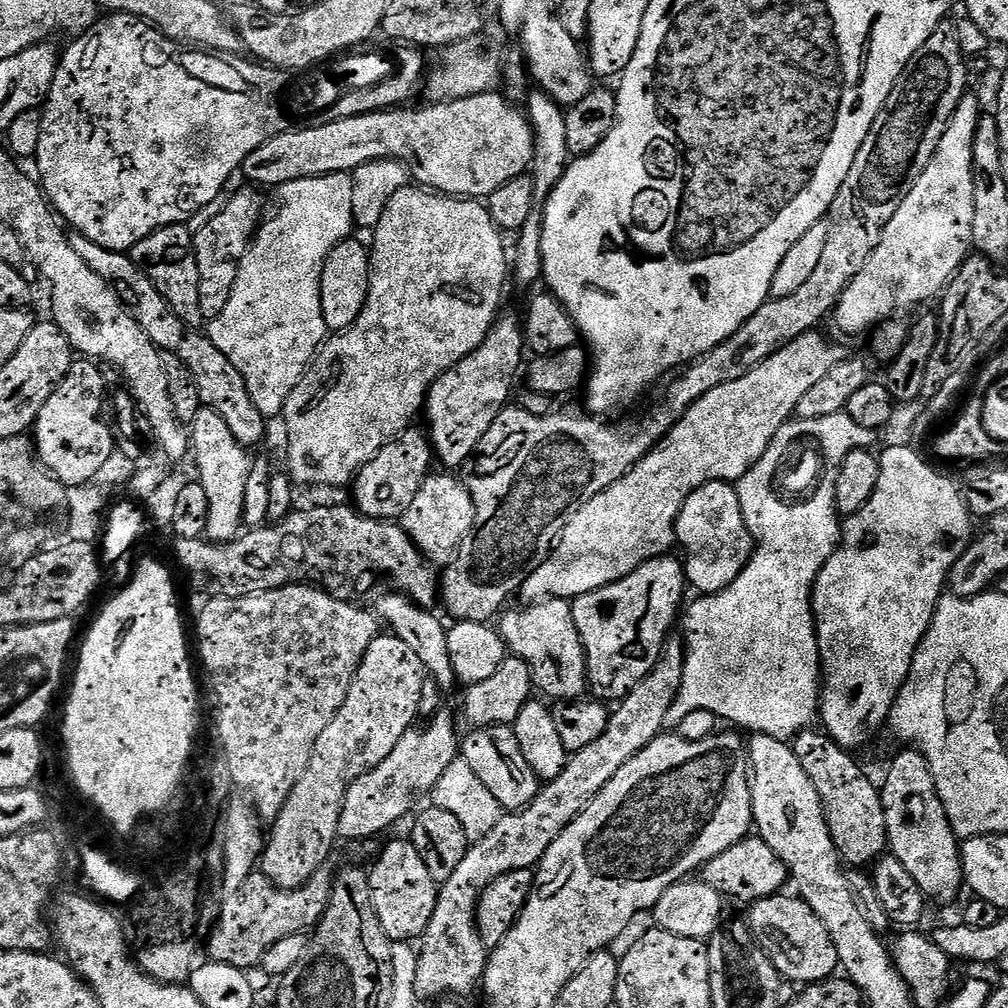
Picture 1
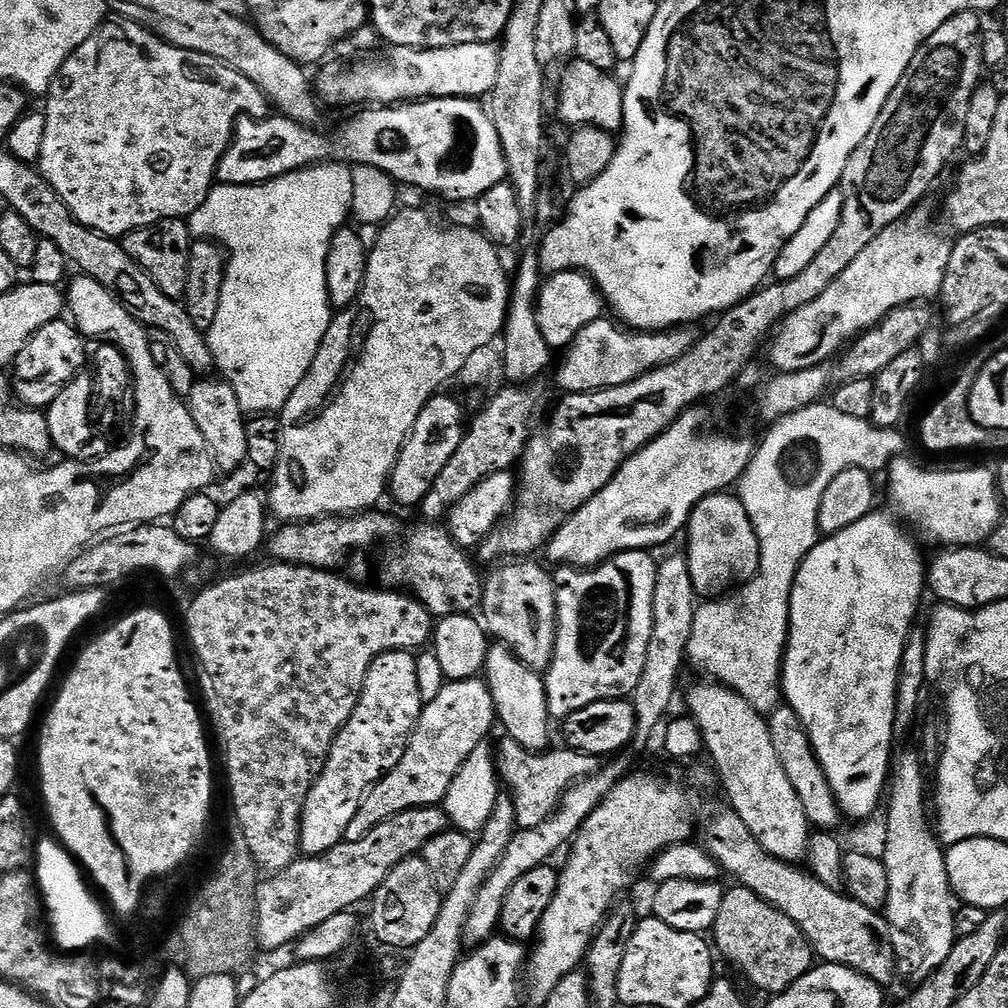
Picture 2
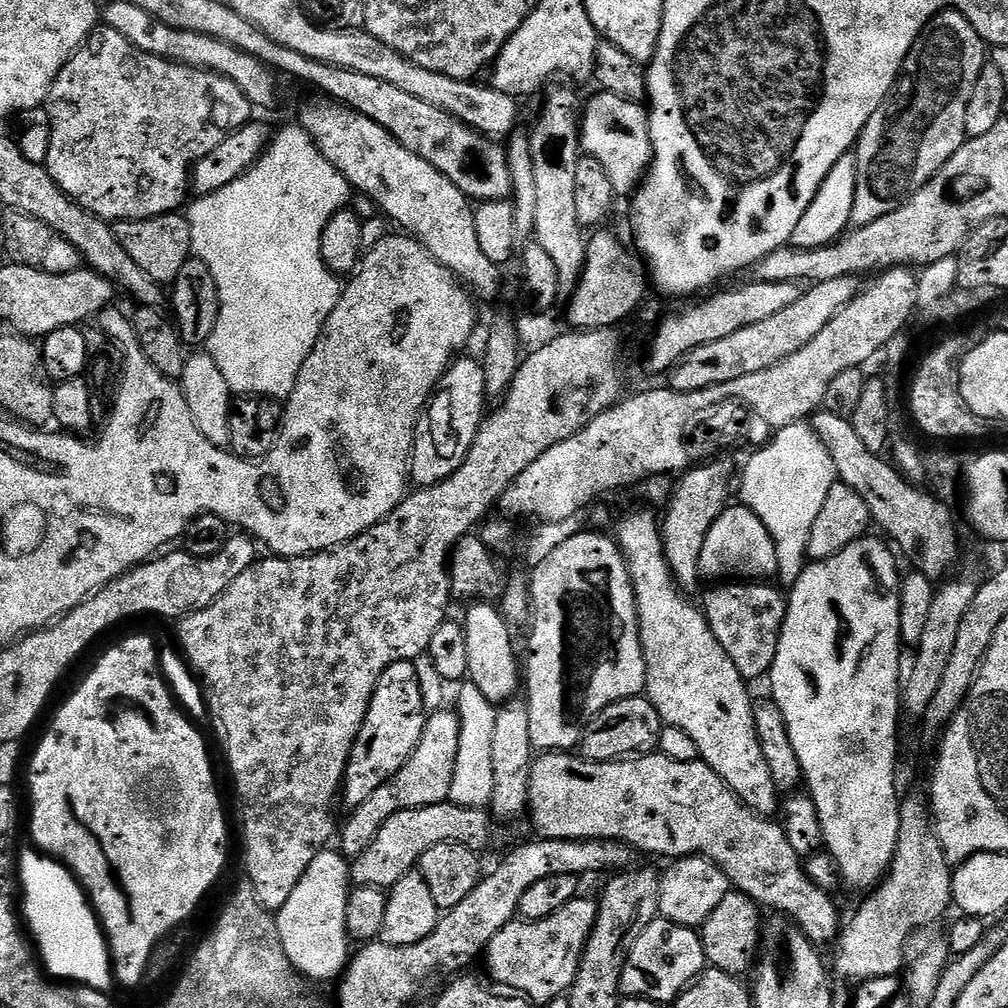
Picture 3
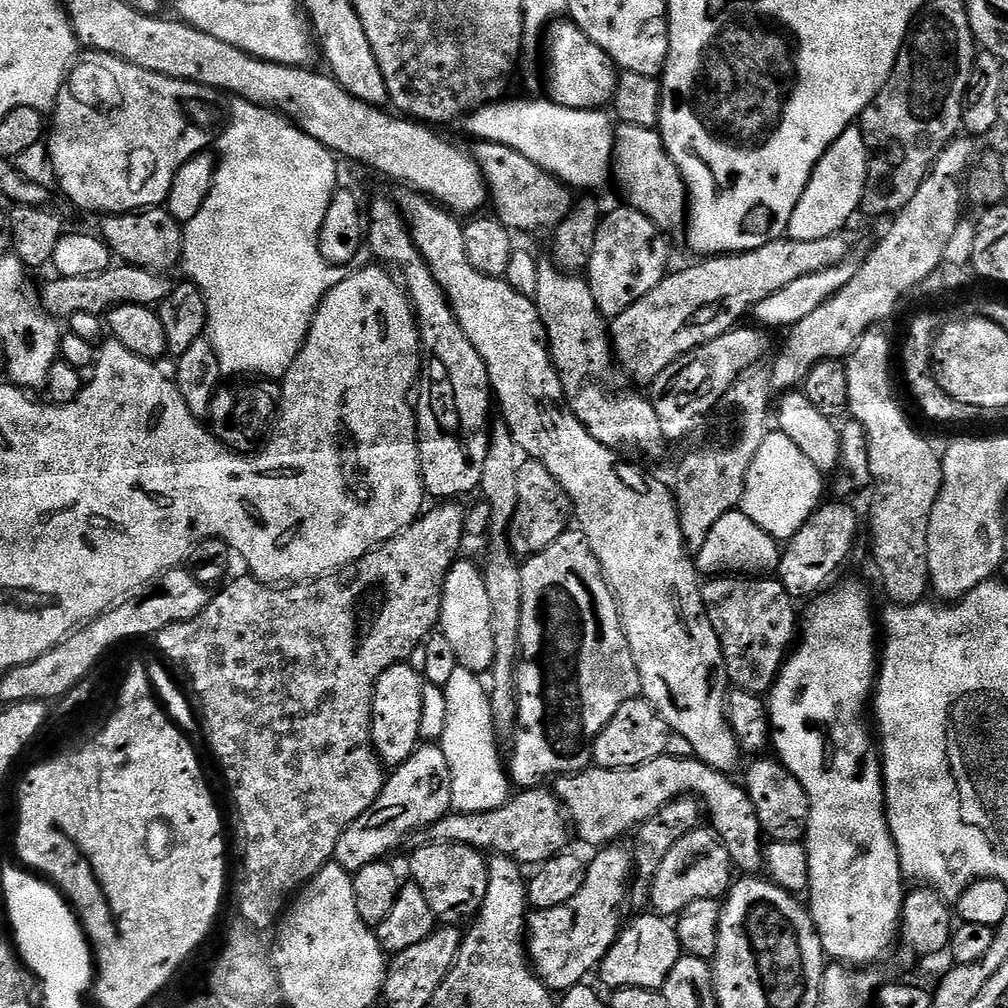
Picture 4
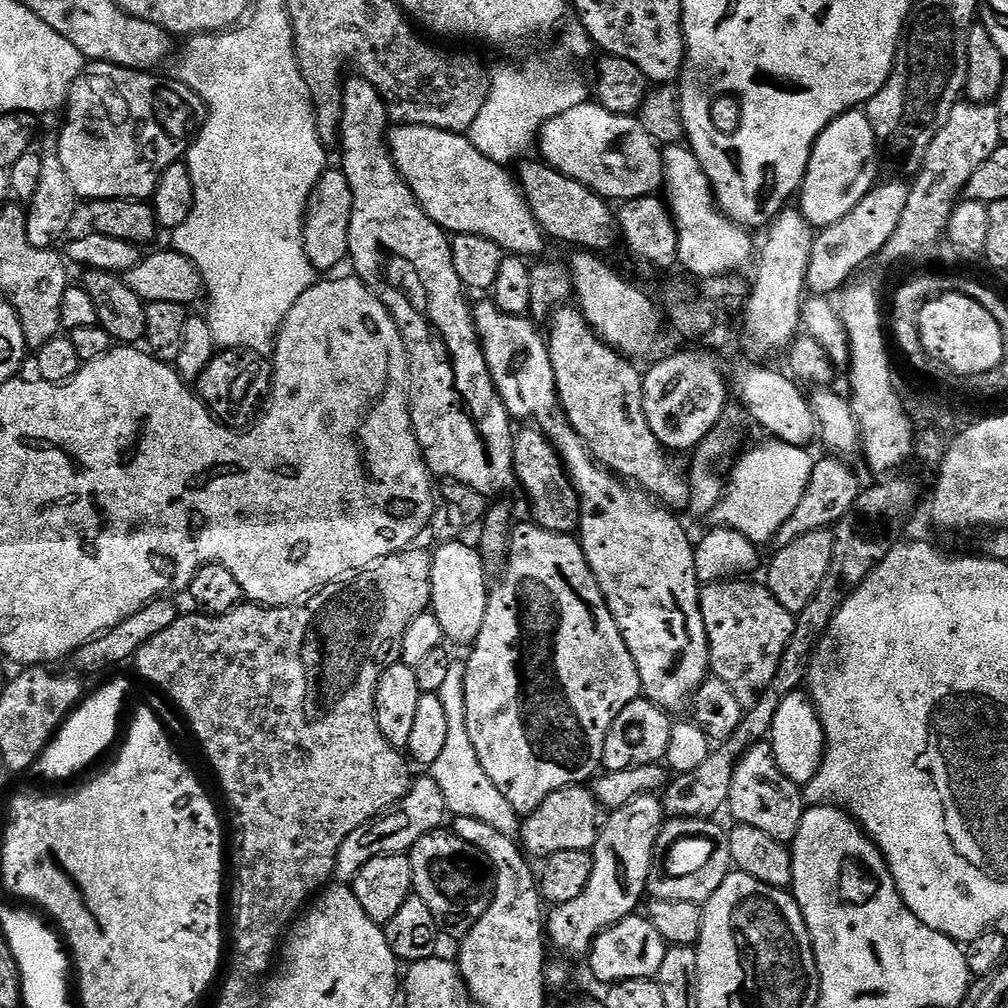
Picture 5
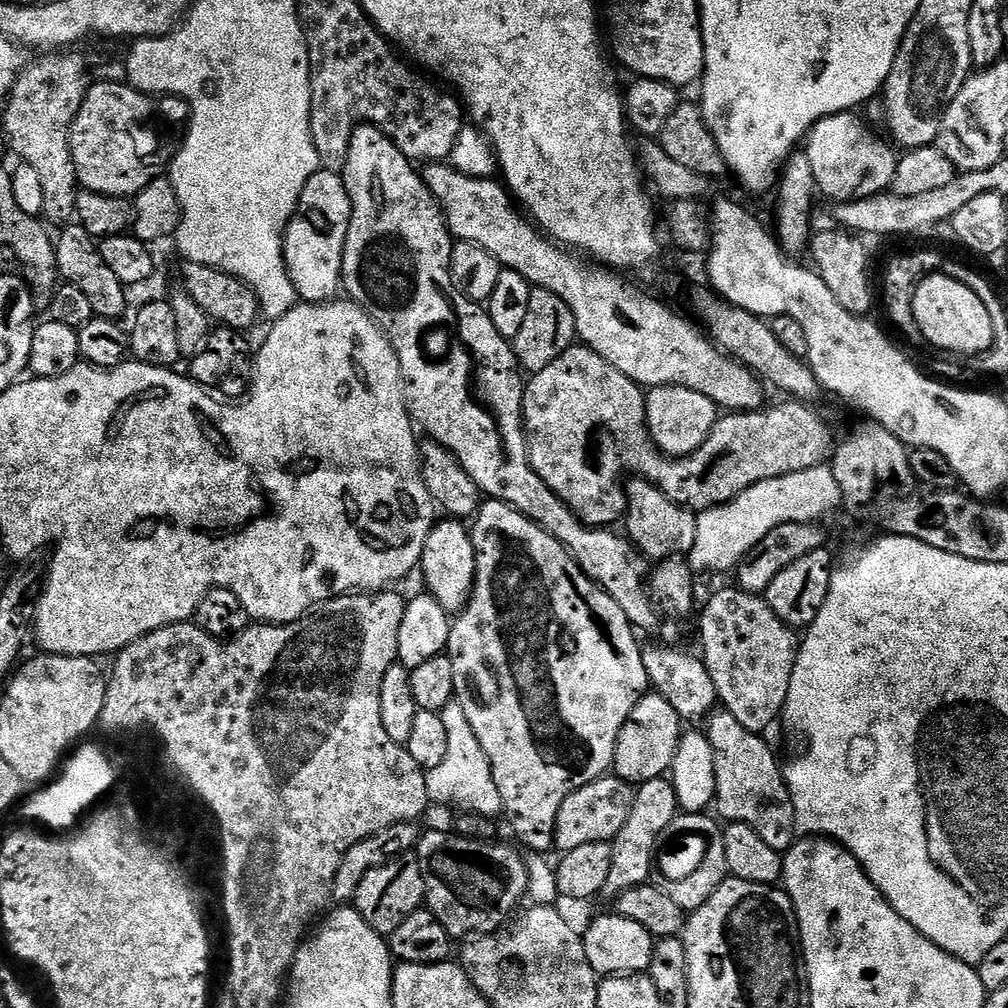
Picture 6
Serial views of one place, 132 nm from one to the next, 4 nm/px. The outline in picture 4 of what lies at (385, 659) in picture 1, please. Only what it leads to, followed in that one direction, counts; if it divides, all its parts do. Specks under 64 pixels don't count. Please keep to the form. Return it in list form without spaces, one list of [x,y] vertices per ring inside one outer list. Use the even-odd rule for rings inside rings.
[[[401,662],[390,666],[374,685],[372,699],[372,745],[385,769],[397,768],[410,754],[414,754],[422,741],[422,690],[426,683],[423,675],[411,668],[411,663]]]

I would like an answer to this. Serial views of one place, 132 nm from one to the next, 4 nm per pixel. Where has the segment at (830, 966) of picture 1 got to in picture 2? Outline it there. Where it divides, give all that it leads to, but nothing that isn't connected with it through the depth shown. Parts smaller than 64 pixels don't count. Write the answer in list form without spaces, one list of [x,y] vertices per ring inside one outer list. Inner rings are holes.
[[[732,886],[732,889],[729,887],[725,891],[722,906],[718,906],[718,918],[713,922],[710,932],[711,935],[716,935],[715,951],[719,955],[721,952],[760,992],[768,992],[767,994],[784,992],[794,982],[798,982],[802,974],[806,974],[814,967],[814,953],[802,930],[798,930],[798,926],[794,926],[794,922],[790,922],[790,918],[786,918],[782,910],[770,906],[761,896],[748,888]]]

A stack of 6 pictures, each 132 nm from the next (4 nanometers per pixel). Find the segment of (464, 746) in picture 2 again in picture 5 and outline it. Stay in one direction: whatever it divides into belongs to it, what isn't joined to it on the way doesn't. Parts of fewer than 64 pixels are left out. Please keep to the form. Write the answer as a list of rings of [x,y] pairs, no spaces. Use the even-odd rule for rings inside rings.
[[[424,774],[424,777],[413,779],[412,786],[399,804],[384,813],[383,816],[365,824],[364,827],[354,830],[336,855],[335,879],[339,883],[351,885],[358,870],[370,862],[370,858],[382,858],[383,856],[399,856],[411,853],[413,846],[426,834],[437,831],[449,815],[446,806],[446,798],[442,798],[442,790],[438,790],[438,782],[432,780],[431,775]]]

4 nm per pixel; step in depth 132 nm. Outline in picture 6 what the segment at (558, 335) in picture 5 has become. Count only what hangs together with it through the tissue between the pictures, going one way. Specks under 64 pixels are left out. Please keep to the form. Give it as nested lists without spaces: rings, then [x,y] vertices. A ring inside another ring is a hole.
[[[643,478],[629,479],[626,491],[628,494],[626,535],[649,561],[680,558],[692,549],[694,537],[698,535],[697,513],[666,498],[666,494],[662,494],[662,490],[658,490],[656,484],[651,484],[649,480]]]

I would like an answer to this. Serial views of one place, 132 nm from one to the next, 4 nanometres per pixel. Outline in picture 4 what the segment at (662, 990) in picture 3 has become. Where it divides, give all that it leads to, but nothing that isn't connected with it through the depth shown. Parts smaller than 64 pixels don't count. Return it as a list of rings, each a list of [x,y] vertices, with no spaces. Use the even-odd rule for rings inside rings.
[[[640,914],[632,925],[625,927],[620,933],[620,937],[614,942],[614,946],[610,946],[610,950],[604,956],[598,969],[598,977],[602,983],[608,987],[608,990],[618,988],[655,988],[663,989],[666,978],[674,970],[674,966],[679,962],[682,949],[680,939],[676,933],[676,925],[671,919],[665,918],[659,914],[651,914],[652,916],[644,916],[648,914]]]

